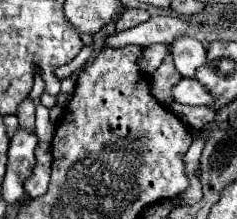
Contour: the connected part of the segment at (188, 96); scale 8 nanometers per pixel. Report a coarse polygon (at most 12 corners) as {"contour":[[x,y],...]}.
{"contour":[[182,79],[172,95],[184,105],[212,105],[212,91]]}

